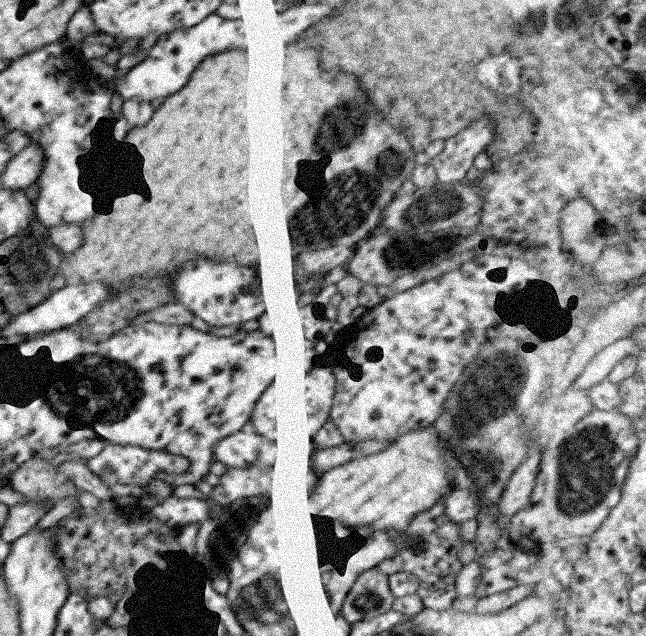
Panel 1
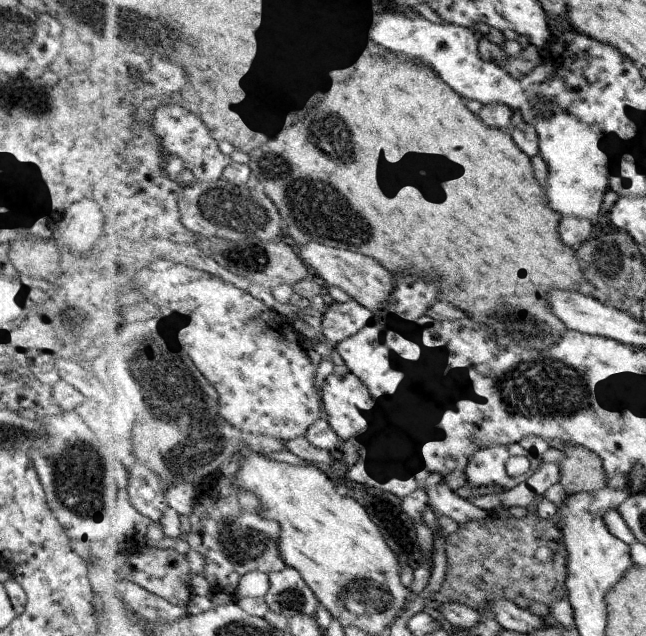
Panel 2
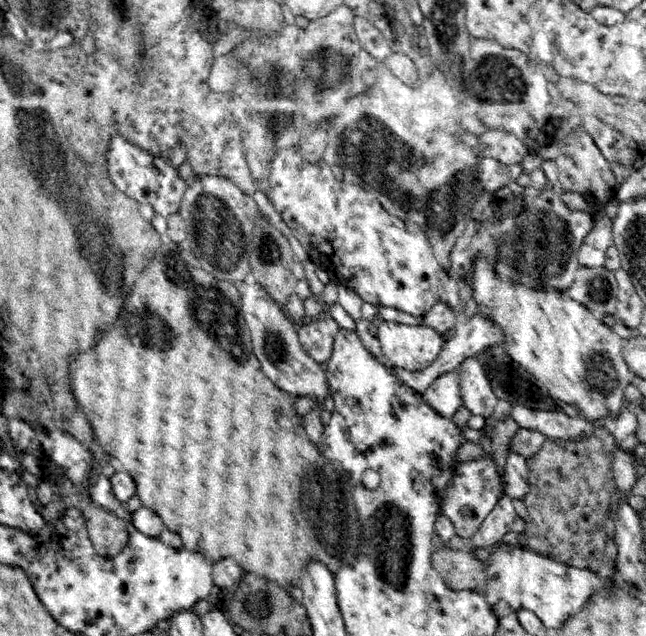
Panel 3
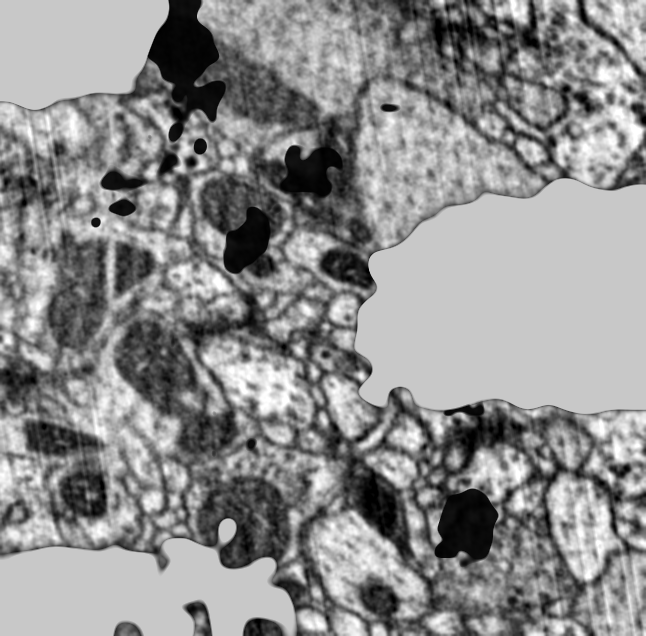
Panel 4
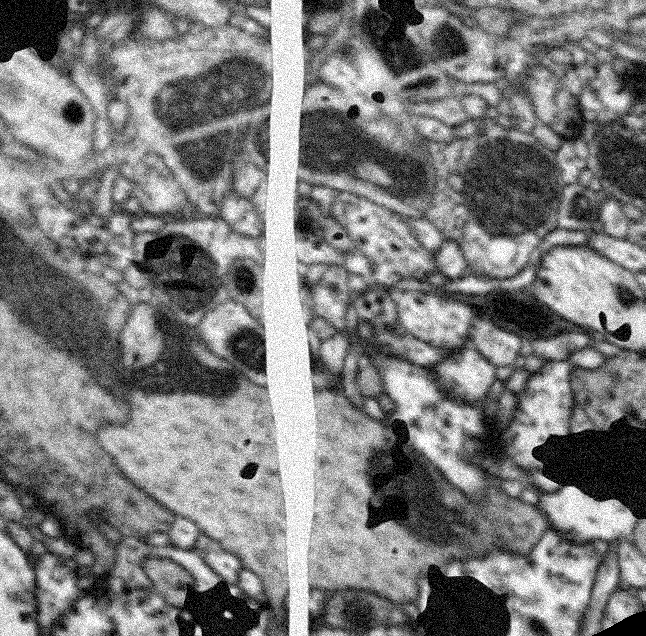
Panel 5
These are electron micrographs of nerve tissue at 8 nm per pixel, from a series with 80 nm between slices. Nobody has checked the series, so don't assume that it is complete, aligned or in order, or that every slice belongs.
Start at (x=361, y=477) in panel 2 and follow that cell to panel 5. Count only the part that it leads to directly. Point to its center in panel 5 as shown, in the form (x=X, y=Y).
(x=498, y=346)

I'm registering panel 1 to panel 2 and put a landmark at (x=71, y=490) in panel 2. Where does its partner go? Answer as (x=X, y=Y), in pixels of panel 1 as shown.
(x=589, y=488)

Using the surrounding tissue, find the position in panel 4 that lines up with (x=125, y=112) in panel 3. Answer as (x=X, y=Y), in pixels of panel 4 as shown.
(x=119, y=117)

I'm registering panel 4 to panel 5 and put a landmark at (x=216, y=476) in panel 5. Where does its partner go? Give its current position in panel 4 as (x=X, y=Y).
(x=447, y=184)

